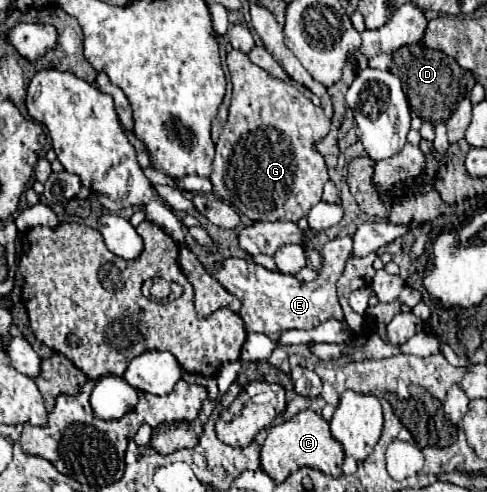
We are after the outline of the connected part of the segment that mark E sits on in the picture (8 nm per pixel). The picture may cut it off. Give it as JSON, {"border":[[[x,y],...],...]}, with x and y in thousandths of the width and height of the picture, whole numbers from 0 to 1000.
{"border":[[[725,478],[671,490],[659,502],[663,547],[655,551],[655,563],[634,575],[610,571],[602,559],[552,551],[520,530],[511,539],[511,530],[483,526],[483,522],[470,522],[446,535],[437,563],[487,604],[499,604],[507,596],[507,608],[491,608],[495,612],[491,640],[503,652],[507,673],[561,685],[589,669],[639,669],[671,648],[704,648],[704,628],[692,608],[688,575],[704,555],[704,543],[708,543],[713,522],[721,518],[721,506],[725,506]]]}

